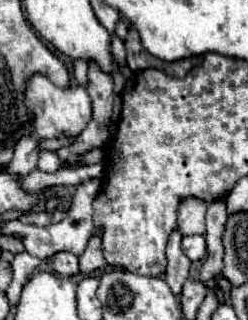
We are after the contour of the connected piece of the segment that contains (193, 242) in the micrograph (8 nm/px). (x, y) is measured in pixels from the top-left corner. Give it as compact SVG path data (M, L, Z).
M186 235L182 237L182 251L190 261L198 261L206 257L206 241L202 235Z

